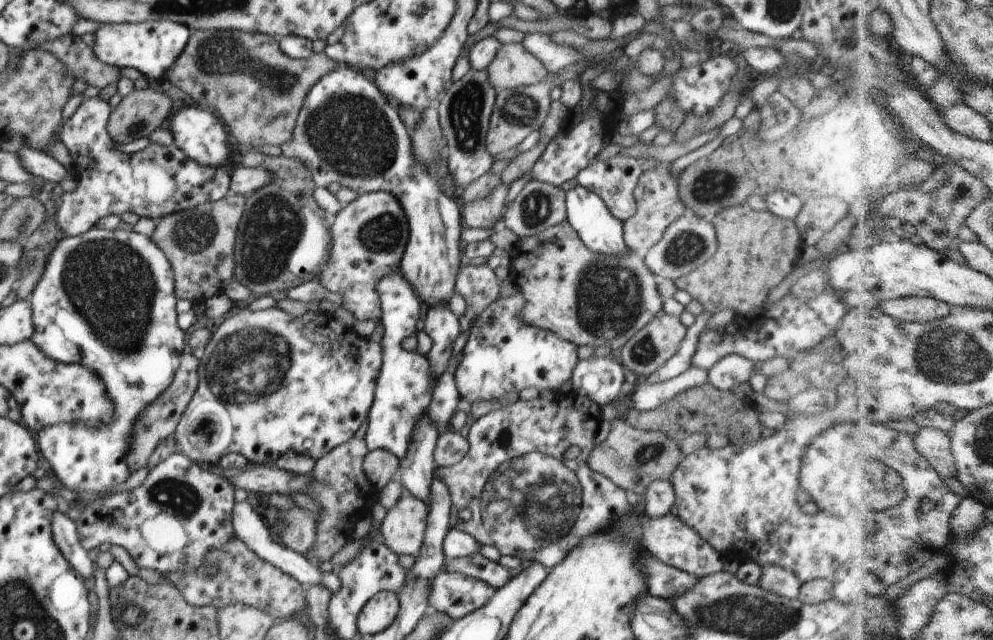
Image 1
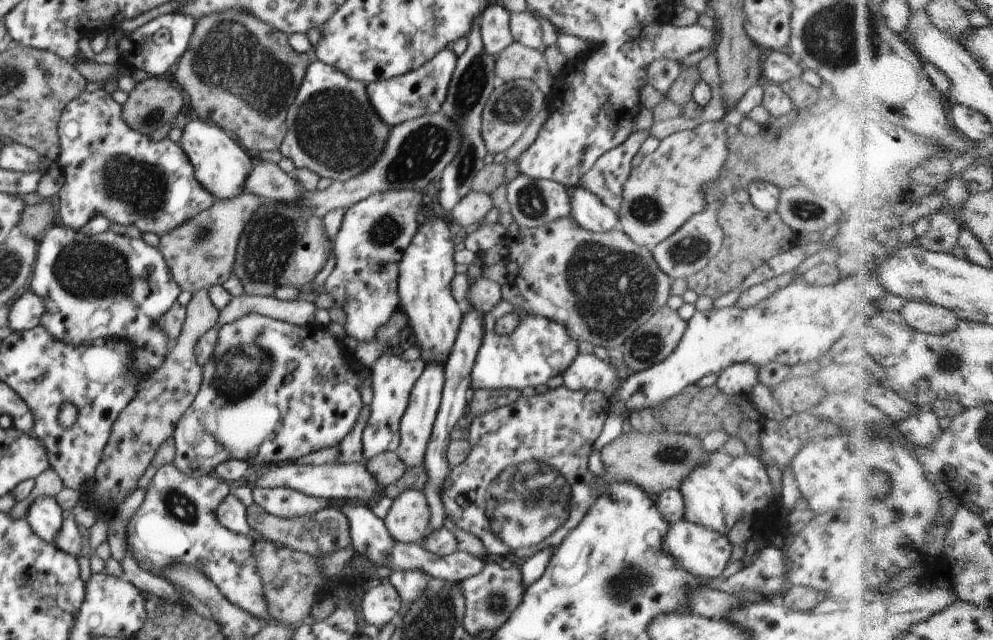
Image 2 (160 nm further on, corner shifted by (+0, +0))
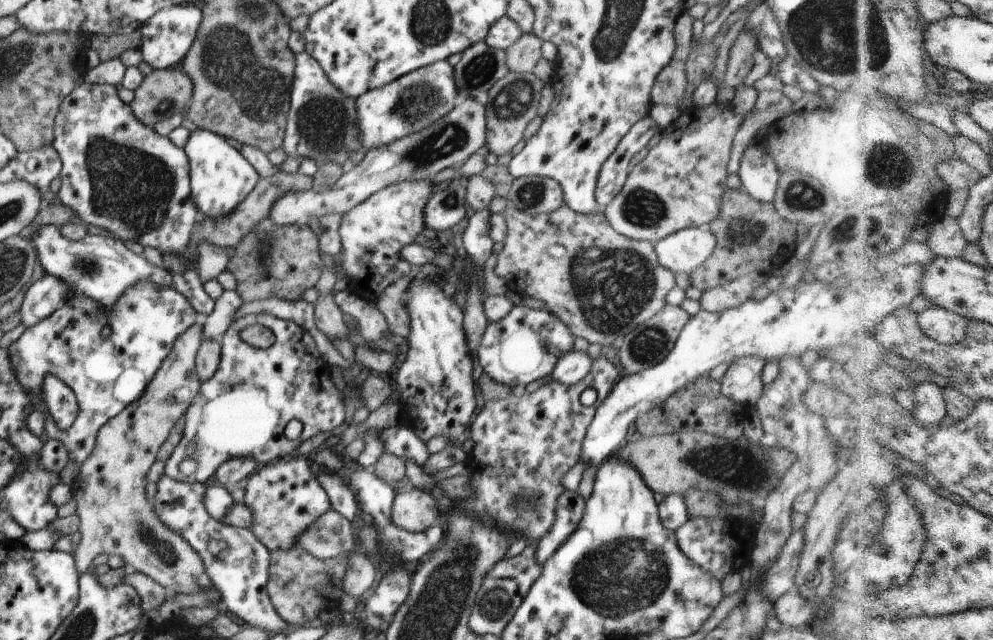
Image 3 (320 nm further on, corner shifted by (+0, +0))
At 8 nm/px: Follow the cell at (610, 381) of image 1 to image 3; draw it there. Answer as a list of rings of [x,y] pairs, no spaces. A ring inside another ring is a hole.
[[[572,348],[556,361],[551,374],[554,380],[571,385],[587,376],[591,362],[592,358],[587,352]]]

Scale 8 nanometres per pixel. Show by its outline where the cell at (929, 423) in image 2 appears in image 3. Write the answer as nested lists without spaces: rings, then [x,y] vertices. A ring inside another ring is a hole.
[[[924,381],[916,388],[917,406],[914,410],[916,423],[925,427],[940,424],[949,414],[945,388],[936,382]]]

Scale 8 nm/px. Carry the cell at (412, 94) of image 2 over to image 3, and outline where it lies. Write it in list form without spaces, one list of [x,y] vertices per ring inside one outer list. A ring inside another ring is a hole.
[[[447,60],[420,67],[380,88],[365,92],[355,100],[357,123],[362,137],[359,138],[361,147],[349,152],[353,167],[362,162],[369,150],[388,146],[406,135],[428,128],[446,116],[459,100],[454,67]]]

